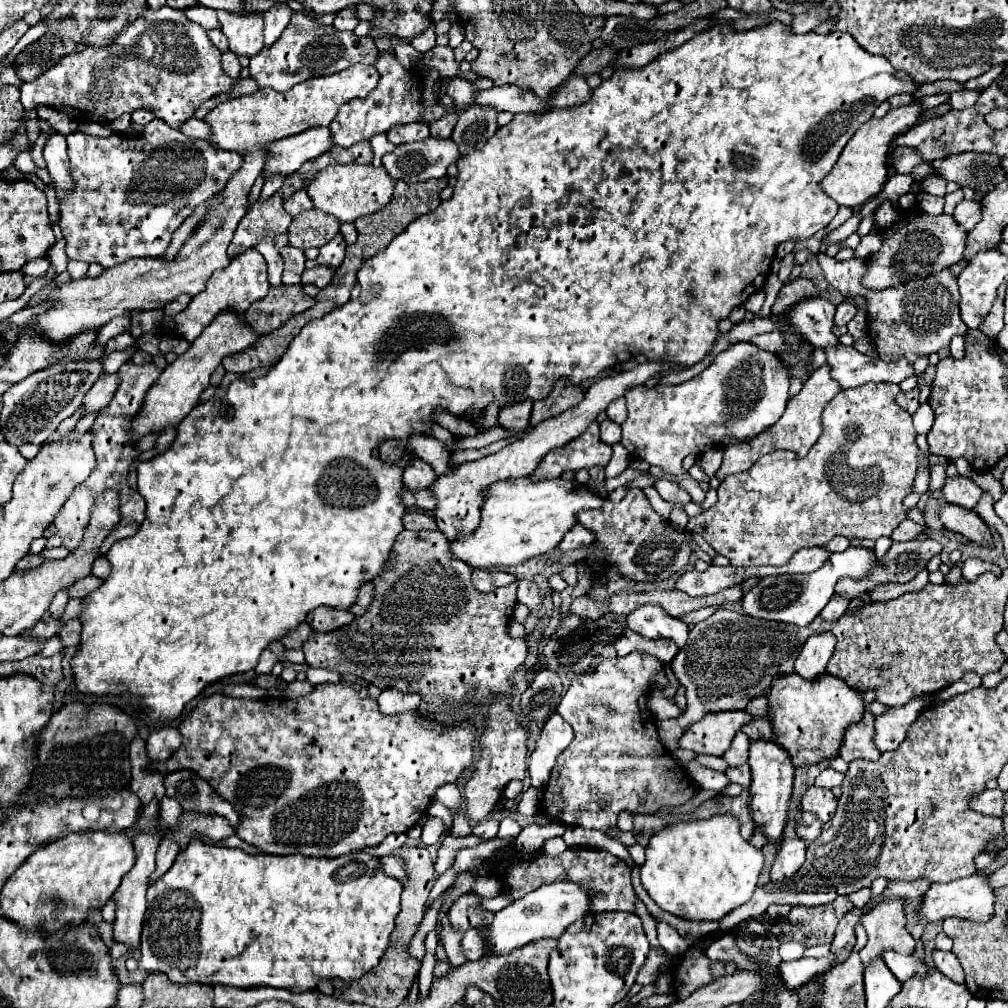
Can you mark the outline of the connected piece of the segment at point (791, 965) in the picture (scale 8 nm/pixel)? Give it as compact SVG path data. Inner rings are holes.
M830 954L824 958L800 958L794 962L782 962L780 978L782 978L782 982L788 982L788 986L798 988L798 986L804 986L812 976L816 976L818 972L822 972L830 966L832 966Z

